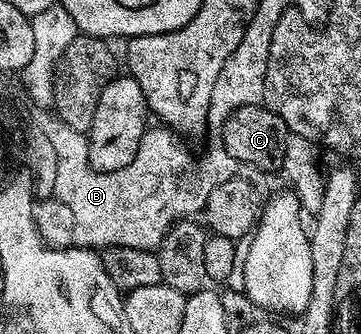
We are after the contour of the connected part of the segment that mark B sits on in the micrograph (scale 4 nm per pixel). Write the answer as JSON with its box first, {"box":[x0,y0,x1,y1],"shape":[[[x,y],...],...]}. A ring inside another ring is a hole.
{"box":[53,128,241,251],"shape":[[[151,128],[142,140],[147,142],[147,162],[136,154],[131,164],[111,173],[83,166],[79,162],[79,150],[59,146],[57,158],[63,158],[63,174],[71,174],[71,178],[59,178],[57,174],[53,196],[70,209],[74,222],[73,244],[80,249],[117,246],[156,251],[176,222],[200,215],[213,189],[228,185],[241,170],[240,163],[219,146],[210,152],[209,160],[198,162],[193,158],[179,158],[179,150],[186,145],[175,147],[169,138],[155,146],[151,142]],[[155,158],[163,158],[163,162],[155,162]],[[143,166],[163,166],[163,170],[171,166],[171,170],[179,170],[179,178],[143,178]]]}

